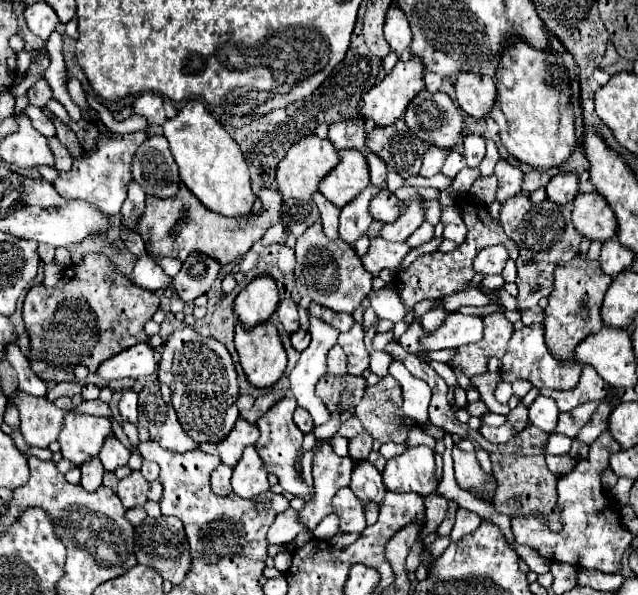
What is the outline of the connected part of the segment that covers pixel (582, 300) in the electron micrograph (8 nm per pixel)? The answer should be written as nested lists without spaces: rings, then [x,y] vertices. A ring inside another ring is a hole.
[[[576,256],[574,260],[558,266],[554,272],[554,292],[548,296],[546,306],[546,346],[554,358],[568,362],[574,358],[574,348],[590,334],[596,334],[604,324],[600,318],[600,306],[612,278],[606,276],[598,262],[590,262],[586,256]]]

